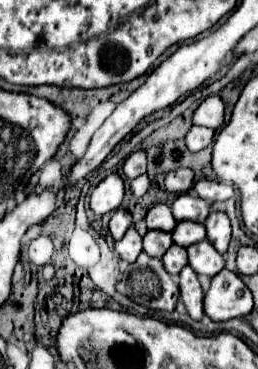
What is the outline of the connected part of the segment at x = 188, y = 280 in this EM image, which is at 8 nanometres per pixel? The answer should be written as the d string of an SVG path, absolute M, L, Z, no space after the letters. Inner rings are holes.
M185 266L179 276L181 276L181 282L179 282L181 300L189 316L193 320L201 320L203 318L203 288L195 276L195 270L191 266Z

